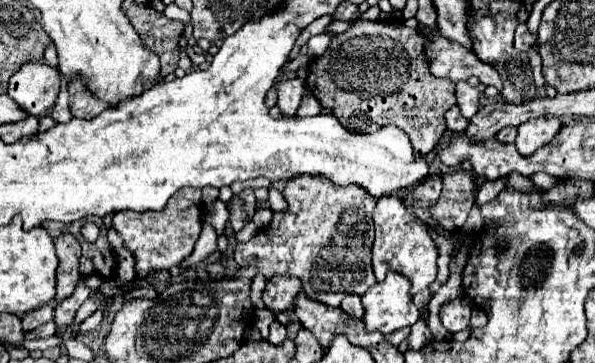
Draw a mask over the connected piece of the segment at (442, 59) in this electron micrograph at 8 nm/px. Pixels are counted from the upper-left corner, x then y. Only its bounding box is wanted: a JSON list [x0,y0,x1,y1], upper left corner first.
[426,33,502,91]

